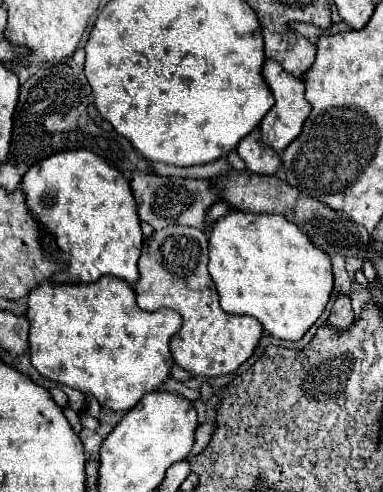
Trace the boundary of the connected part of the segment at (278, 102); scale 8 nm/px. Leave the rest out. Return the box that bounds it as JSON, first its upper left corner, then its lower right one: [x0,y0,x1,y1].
[261,60,311,152]

